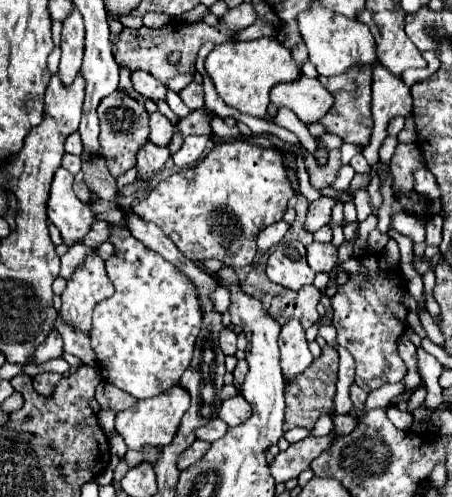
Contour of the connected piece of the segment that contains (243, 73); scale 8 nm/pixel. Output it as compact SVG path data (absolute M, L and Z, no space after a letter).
M274 36L248 42L226 42L222 46L216 46L206 58L206 72L210 74L220 98L228 106L254 118L268 116L266 108L270 104L270 90L274 86L294 82L302 76L290 50L282 46Z

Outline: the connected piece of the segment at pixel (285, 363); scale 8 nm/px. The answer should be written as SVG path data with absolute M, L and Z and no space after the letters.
M298 320L286 322L282 326L278 346L282 354L280 366L282 366L282 374L286 380L298 376L312 364L312 354L308 350L308 342L304 336L304 326Z

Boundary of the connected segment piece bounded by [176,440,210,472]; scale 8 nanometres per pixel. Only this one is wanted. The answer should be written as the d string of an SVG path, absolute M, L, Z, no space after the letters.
M196 440L196 442L194 442L190 448L186 448L186 450L182 452L182 456L178 458L178 462L176 462L178 470L182 472L182 470L186 470L188 466L192 466L194 462L198 462L198 460L208 452L208 448L210 448L208 442L204 442L204 440Z

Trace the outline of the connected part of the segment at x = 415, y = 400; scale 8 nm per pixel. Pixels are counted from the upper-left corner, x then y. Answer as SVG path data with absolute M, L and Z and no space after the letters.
M425 387L415 390L408 402L407 411L412 414L415 409L421 406L425 400L426 394L427 390Z

